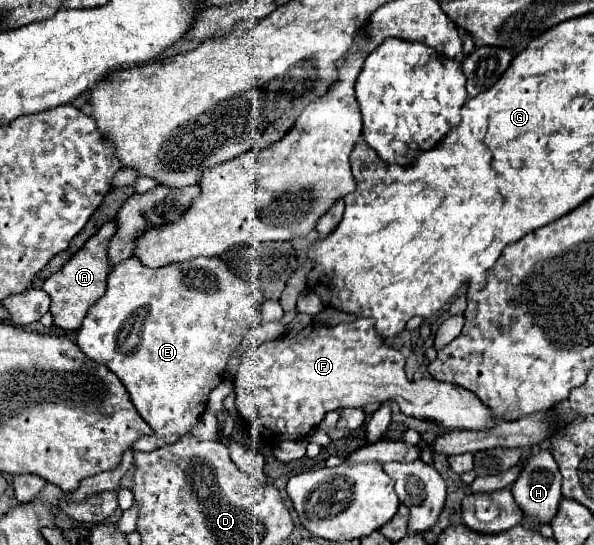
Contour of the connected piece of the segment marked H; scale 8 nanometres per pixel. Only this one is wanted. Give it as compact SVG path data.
M533 446L529 450L527 468L523 468L521 476L511 486L511 494L525 514L525 524L537 526L537 524L549 524L553 520L563 496L561 496L561 472L549 450L545 450L541 446Z

